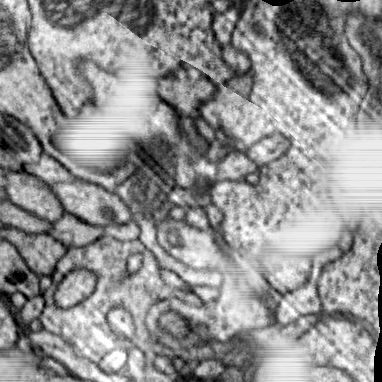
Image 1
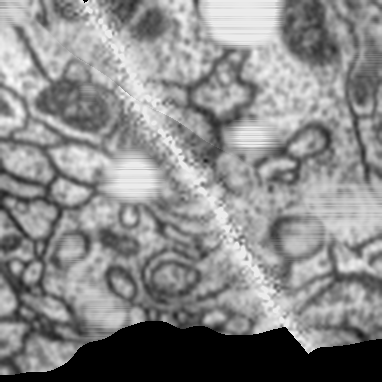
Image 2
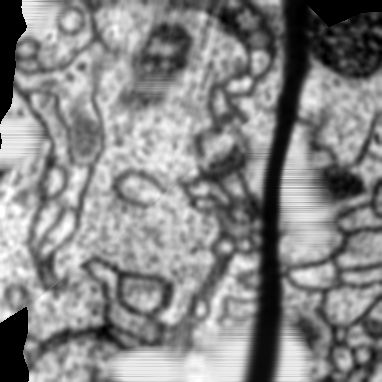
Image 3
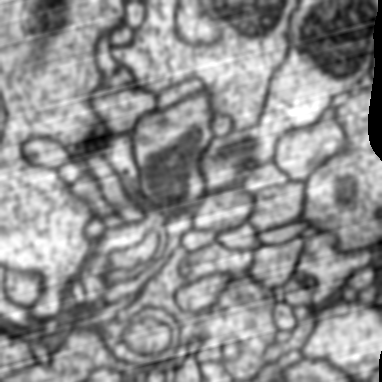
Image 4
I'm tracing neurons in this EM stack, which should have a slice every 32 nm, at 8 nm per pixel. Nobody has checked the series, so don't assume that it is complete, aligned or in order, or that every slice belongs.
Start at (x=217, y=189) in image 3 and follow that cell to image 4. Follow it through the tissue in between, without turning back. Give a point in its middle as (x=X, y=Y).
(x=70, y=172)

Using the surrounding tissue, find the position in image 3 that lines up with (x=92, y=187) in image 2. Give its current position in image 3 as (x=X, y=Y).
(x=291, y=270)

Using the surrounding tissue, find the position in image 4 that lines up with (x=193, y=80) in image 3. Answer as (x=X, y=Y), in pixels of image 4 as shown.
(x=79, y=39)

